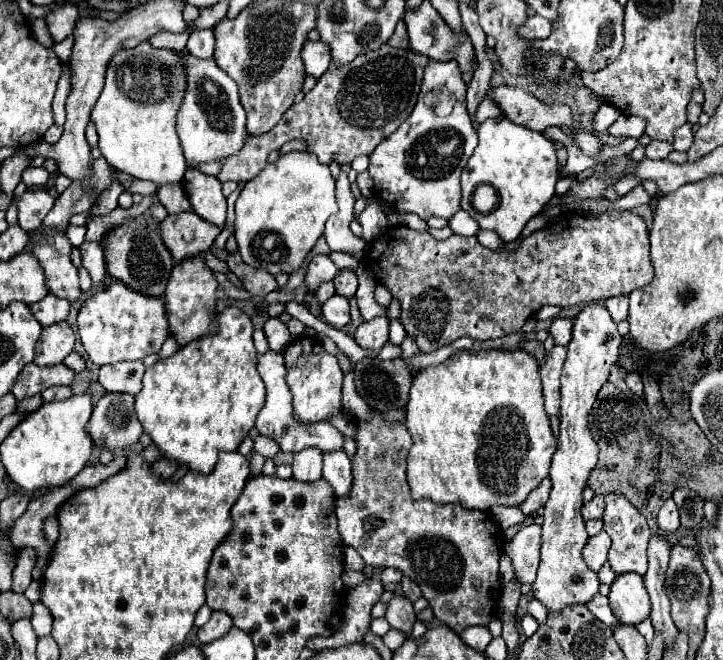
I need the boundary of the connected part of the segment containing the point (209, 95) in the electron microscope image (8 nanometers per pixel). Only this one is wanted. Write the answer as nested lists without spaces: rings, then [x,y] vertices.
[[[177,52],[177,56],[181,58],[187,76],[187,90],[177,112],[177,132],[187,164],[213,162],[239,152],[247,138],[247,130],[237,86],[213,60],[199,60],[189,52]]]

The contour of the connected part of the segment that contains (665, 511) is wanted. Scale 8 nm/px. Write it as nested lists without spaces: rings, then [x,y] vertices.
[[[673,498],[665,500],[663,508],[659,510],[657,514],[657,526],[665,532],[665,534],[671,534],[679,528],[679,510],[677,510],[677,504],[673,502]]]

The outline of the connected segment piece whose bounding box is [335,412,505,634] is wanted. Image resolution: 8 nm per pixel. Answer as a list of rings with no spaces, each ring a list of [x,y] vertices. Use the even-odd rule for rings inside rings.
[[[373,412],[373,418],[369,424],[359,424],[357,422],[357,452],[355,452],[355,462],[353,462],[353,486],[351,486],[351,496],[345,496],[345,498],[337,498],[337,504],[335,504],[335,514],[337,514],[337,520],[339,520],[339,534],[343,538],[343,544],[345,546],[351,546],[357,550],[357,554],[363,558],[365,566],[389,566],[389,568],[397,568],[401,570],[405,576],[409,576],[413,582],[419,584],[421,592],[423,592],[423,598],[427,598],[429,606],[433,608],[435,616],[447,624],[451,630],[455,630],[457,634],[461,634],[465,628],[471,628],[471,626],[489,626],[489,622],[493,620],[495,616],[495,610],[497,610],[497,600],[501,596],[501,578],[499,578],[499,556],[503,552],[503,530],[489,518],[487,512],[483,510],[467,510],[467,508],[461,508],[459,504],[447,504],[447,506],[441,506],[441,504],[431,504],[431,500],[413,500],[411,494],[409,494],[409,488],[407,488],[407,480],[405,480],[405,458],[407,458],[407,452],[409,452],[409,446],[411,446],[411,436],[407,432],[407,428],[403,426],[403,422],[399,426],[387,426],[383,420],[381,420],[381,414],[379,412]]]

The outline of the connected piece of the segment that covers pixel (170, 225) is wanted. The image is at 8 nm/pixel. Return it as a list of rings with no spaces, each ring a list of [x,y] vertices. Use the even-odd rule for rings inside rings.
[[[179,212],[161,222],[161,234],[173,260],[181,262],[187,256],[207,252],[221,234],[221,228],[205,222],[195,212]]]

